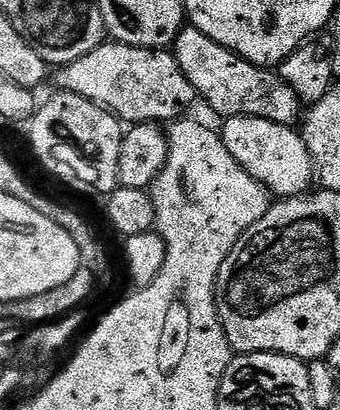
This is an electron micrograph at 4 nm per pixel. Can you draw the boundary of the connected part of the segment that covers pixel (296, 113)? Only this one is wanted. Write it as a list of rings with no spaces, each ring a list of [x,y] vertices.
[[[192,27],[182,29],[171,52],[191,87],[195,87],[198,98],[202,102],[205,100],[218,113],[218,118],[262,117],[290,127],[296,126],[300,117],[302,120],[303,102],[291,87],[287,87],[280,72],[264,69],[235,55],[227,47],[215,43],[215,39],[207,39],[203,31]]]

